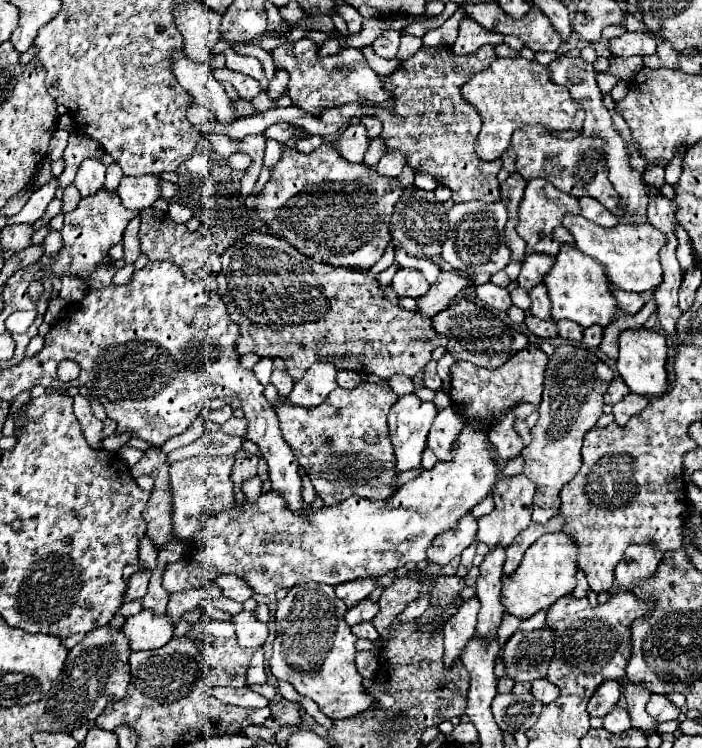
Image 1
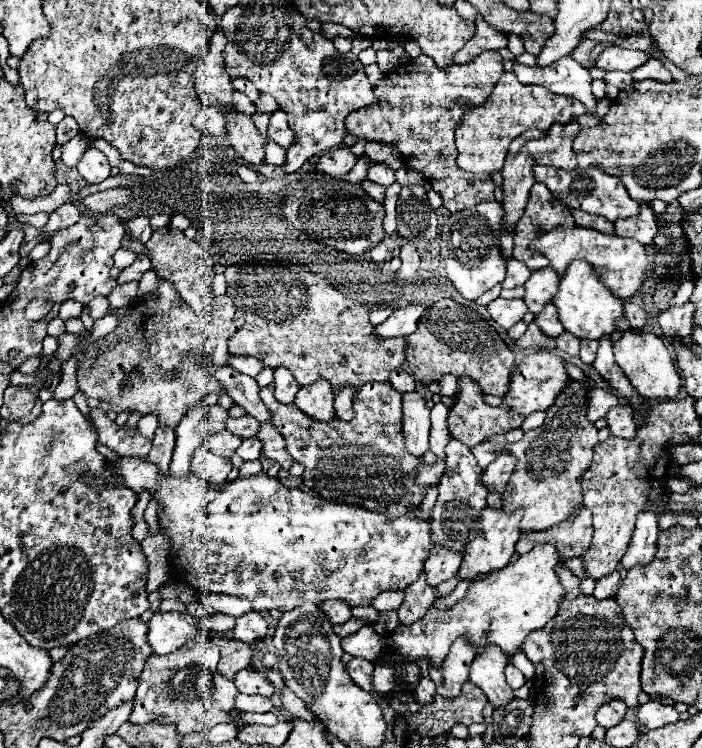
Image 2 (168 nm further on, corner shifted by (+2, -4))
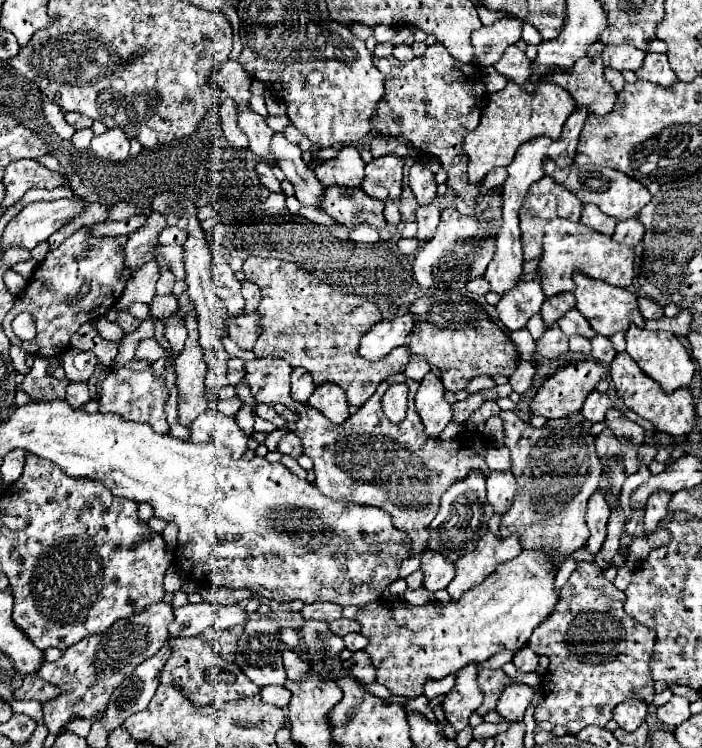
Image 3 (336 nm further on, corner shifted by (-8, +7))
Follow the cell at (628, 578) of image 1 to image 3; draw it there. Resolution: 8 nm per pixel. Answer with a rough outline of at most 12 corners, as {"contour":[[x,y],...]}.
{"contour":[[656,490],[646,502],[644,530],[656,532],[668,514],[670,492]]}

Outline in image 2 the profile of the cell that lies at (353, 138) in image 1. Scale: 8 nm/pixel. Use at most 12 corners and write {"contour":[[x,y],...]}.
{"contour":[[350,147],[324,151],[316,171],[340,179],[354,165]]}

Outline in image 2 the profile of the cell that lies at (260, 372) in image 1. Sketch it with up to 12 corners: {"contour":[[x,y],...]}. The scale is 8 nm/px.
{"contour":[[233,357],[232,369],[256,377],[262,363],[256,357]]}

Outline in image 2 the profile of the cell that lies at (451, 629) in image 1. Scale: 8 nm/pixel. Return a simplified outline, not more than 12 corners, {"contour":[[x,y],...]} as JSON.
{"contour":[[456,639],[444,667],[430,669],[438,695],[454,699],[468,681],[474,649]]}

